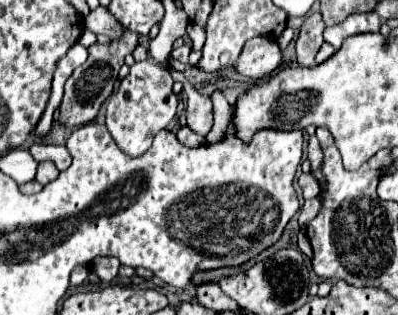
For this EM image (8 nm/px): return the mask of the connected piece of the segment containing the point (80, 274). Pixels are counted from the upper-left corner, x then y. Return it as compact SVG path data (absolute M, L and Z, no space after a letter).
M86 264L86 266L78 266L78 268L74 268L74 272L72 272L72 276L70 276L70 284L72 284L72 286L82 284L82 282L88 278L90 270L92 270L92 264Z

